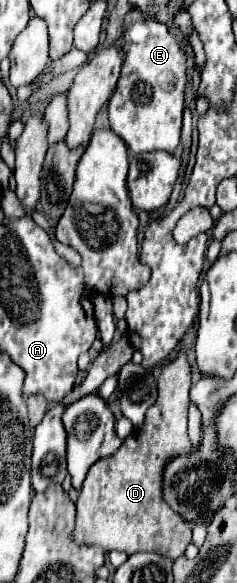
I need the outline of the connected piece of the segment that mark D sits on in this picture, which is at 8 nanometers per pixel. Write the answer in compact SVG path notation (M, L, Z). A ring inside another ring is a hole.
M179 355L171 365L167 365L157 379L157 401L147 409L145 423L123 441L123 445L111 457L97 461L85 481L83 489L77 497L77 517L73 541L81 545L99 545L105 553L123 551L127 555L133 553L159 553L165 559L177 559L185 553L185 547L191 543L193 523L183 519L163 501L163 469L167 461L177 459L181 455L191 453L191 443L187 437L187 407L189 407L189 389L191 389L191 367L185 355Z

